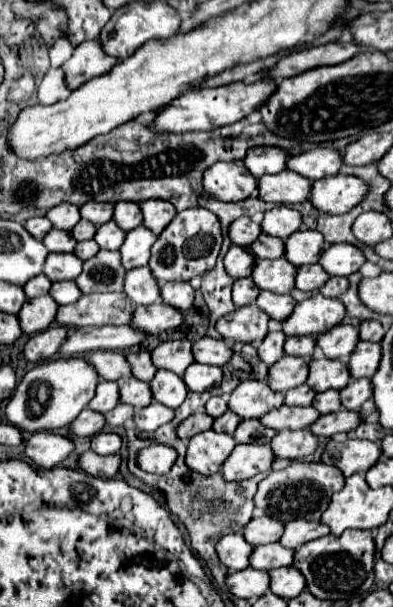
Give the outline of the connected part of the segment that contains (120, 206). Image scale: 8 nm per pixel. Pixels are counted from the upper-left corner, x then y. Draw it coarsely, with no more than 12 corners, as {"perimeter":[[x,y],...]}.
{"perimeter":[[116,202],[112,220],[124,232],[142,224],[136,202]]}

